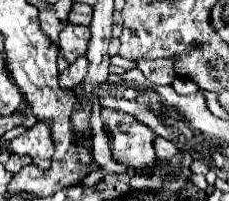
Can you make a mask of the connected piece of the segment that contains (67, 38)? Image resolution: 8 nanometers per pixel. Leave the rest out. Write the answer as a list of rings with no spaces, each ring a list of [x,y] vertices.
[[[67,24],[63,28],[63,32],[59,32],[59,50],[61,50],[61,56],[67,62],[75,62],[79,56],[83,56],[87,52],[89,36],[91,36],[89,26]]]

